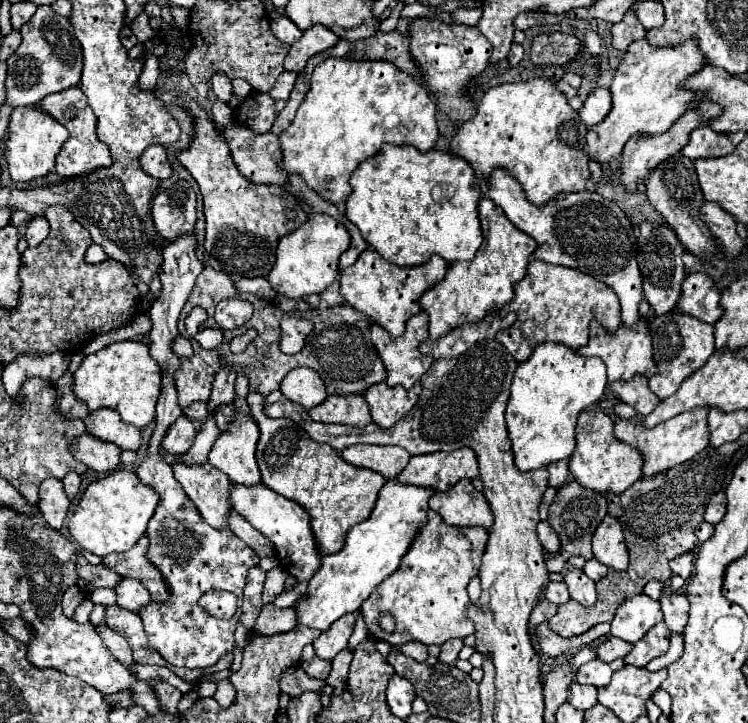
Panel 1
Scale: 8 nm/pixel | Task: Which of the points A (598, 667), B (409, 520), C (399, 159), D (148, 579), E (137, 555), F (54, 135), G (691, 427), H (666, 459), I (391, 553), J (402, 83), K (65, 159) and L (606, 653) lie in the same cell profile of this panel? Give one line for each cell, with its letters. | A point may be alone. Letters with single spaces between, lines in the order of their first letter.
A
B I
C
D E
F
G H
J
K
L

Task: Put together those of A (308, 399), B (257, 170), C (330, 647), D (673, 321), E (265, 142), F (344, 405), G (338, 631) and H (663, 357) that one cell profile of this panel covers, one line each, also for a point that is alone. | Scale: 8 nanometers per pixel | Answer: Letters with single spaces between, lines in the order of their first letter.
A
B E
C G
D H
F

